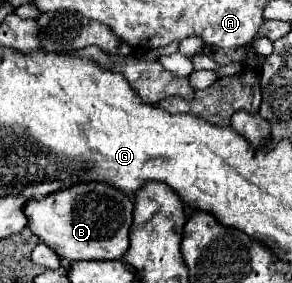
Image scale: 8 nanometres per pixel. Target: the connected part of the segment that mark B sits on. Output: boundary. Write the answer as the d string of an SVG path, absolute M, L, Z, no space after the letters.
M88 182L88 184L76 184L68 190L54 192L42 200L30 200L24 206L24 212L30 220L30 230L46 244L50 246L60 258L66 258L70 262L78 260L120 260L128 250L128 232L132 224L132 202L116 188L100 182Z

